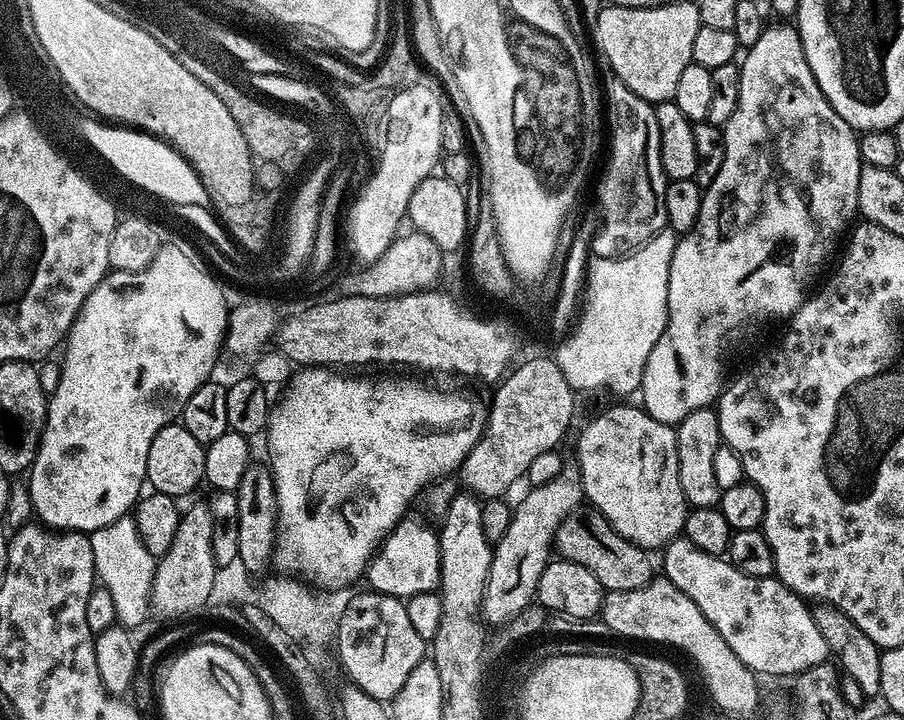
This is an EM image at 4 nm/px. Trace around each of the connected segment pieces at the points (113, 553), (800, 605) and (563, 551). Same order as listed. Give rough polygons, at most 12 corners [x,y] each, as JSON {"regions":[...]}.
{"regions":[[[131,515],[88,536],[129,630],[150,616],[157,557]],[[677,538],[663,575],[752,671],[829,659],[812,608]],[[591,506],[561,522],[554,548],[608,592],[654,579],[651,555]]]}

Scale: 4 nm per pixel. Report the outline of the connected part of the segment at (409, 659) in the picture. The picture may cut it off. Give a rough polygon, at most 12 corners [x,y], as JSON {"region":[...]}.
{"region":[[357,591],[335,651],[353,685],[391,701],[426,656],[405,601]]}

